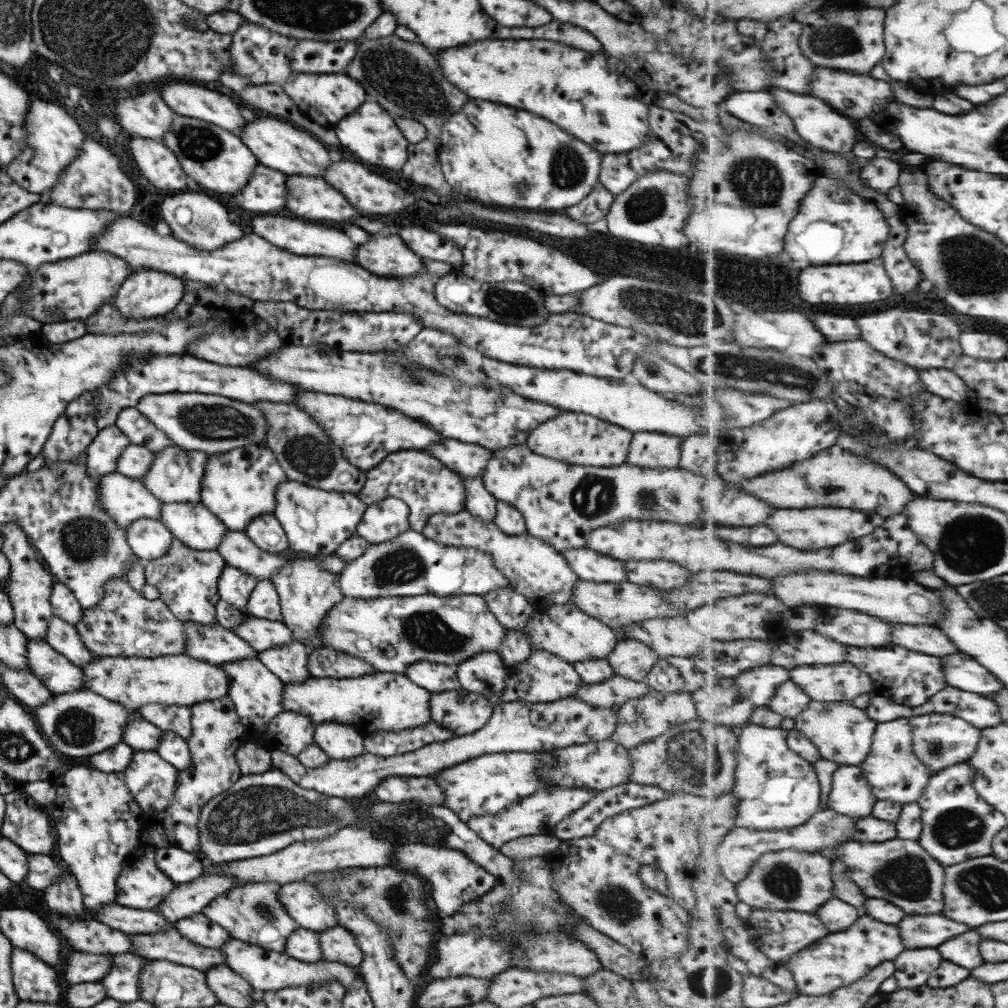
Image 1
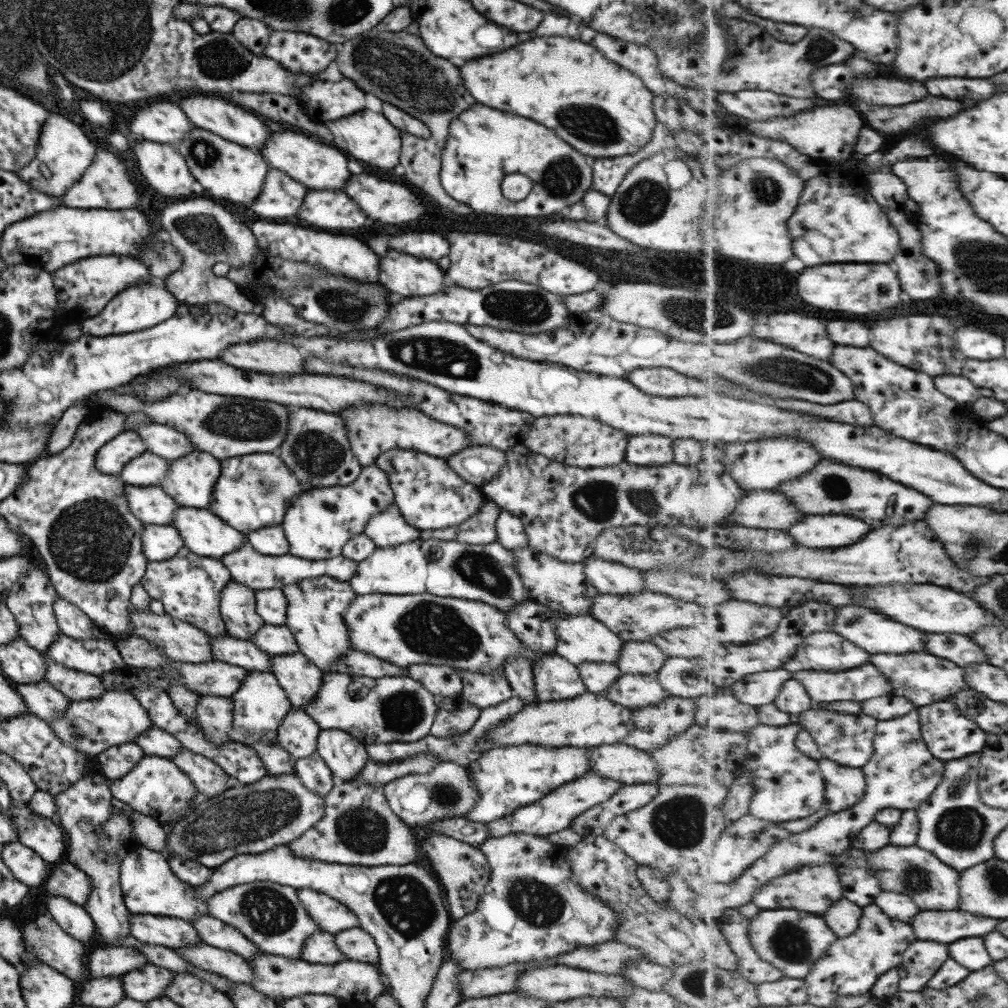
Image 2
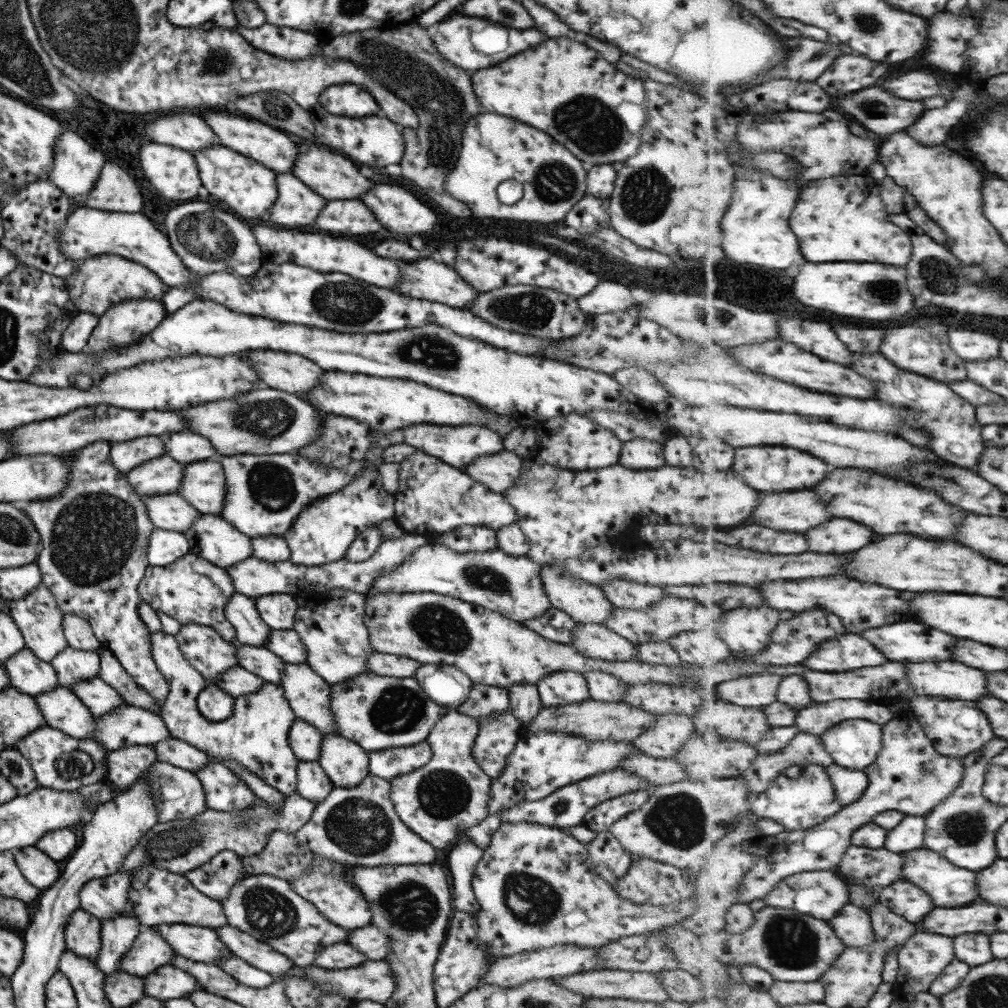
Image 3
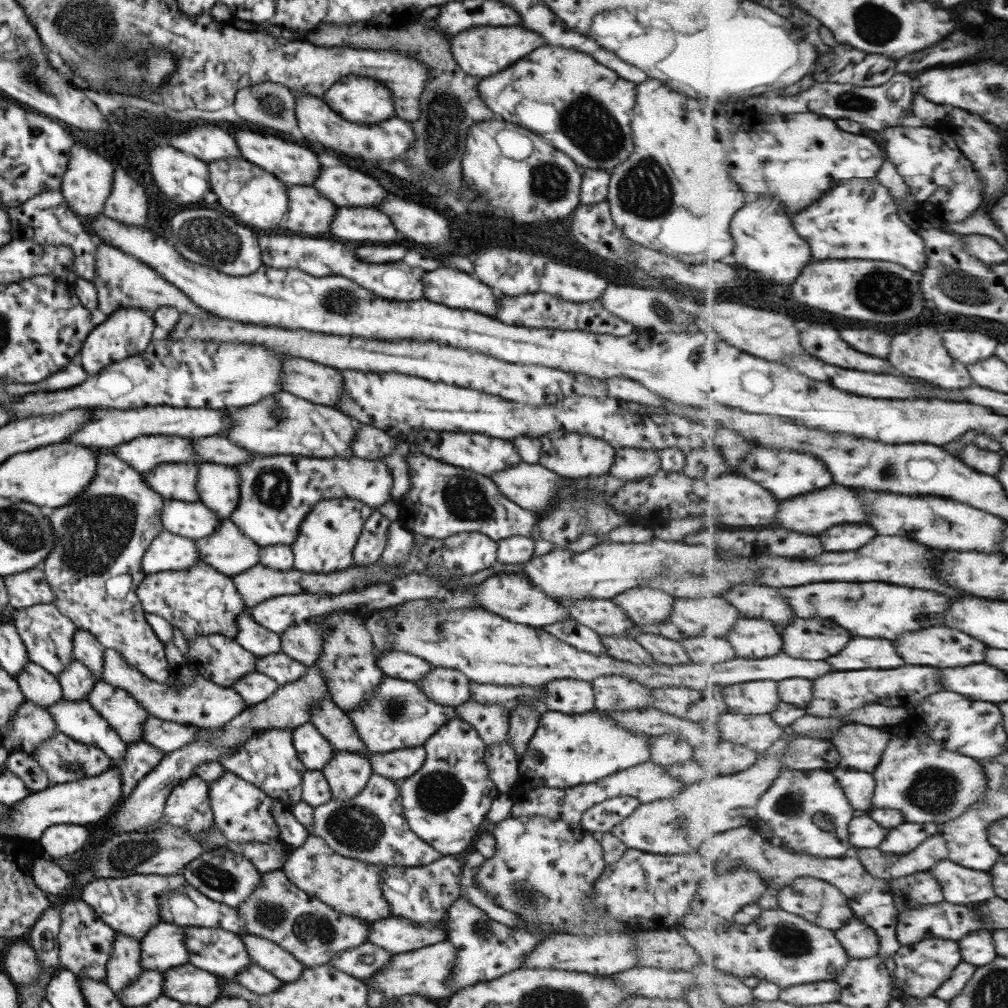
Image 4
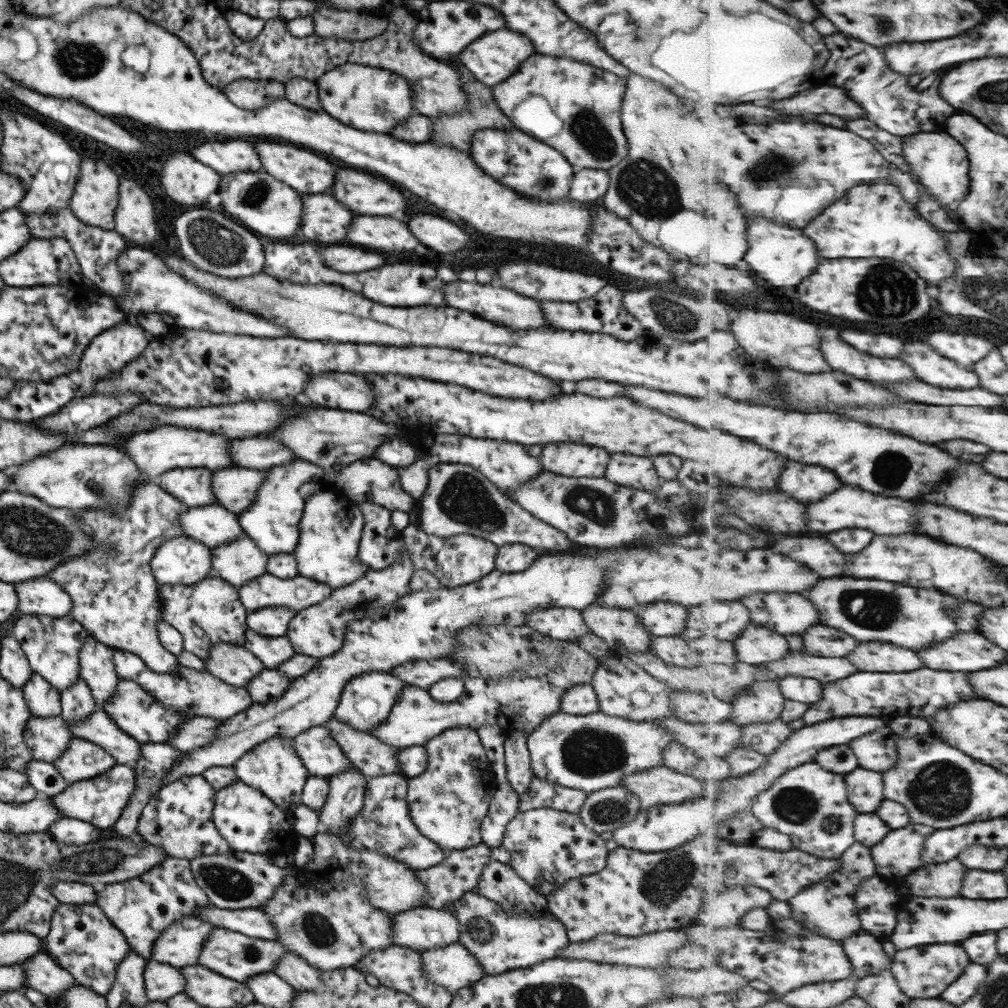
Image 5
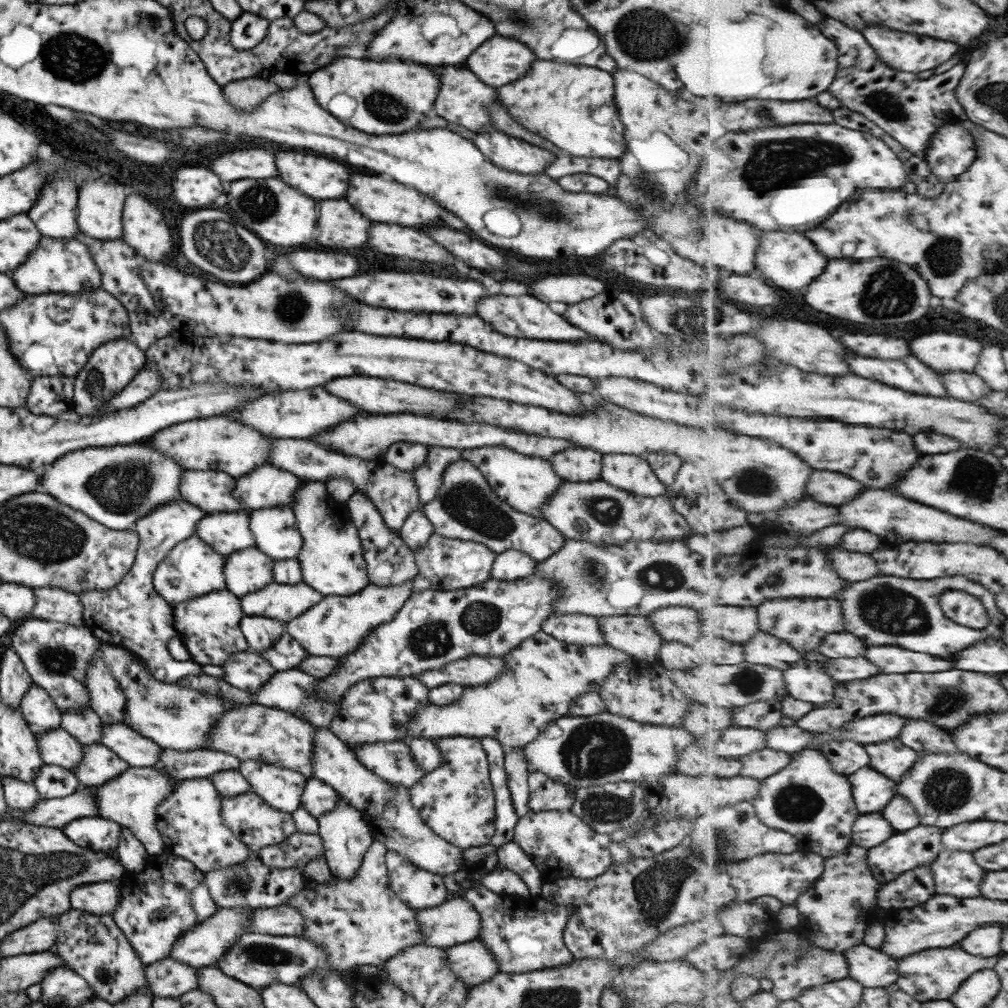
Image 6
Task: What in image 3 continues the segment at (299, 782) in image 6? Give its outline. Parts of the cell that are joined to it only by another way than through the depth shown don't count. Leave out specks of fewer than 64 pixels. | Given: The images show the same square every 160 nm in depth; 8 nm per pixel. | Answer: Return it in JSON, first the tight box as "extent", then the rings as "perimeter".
{"extent":[150,631,298,796],"perimeter":[[[163,631],[150,633],[150,653],[168,686],[168,695],[157,712],[171,737],[182,740],[203,751],[212,761],[233,760],[253,776],[275,788],[282,796],[296,793],[298,759],[288,745],[288,730],[296,719],[284,697],[283,689],[263,681],[260,689],[234,699],[231,716],[222,724],[204,719],[196,707],[196,695],[204,682],[200,674],[181,656],[177,641]]]}

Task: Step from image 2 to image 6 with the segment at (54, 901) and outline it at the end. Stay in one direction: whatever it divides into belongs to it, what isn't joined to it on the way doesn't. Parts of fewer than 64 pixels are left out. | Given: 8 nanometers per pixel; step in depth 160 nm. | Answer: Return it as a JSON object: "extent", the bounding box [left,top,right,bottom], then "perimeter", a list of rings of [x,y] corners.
{"extent":[54,908,150,1005],"perimeter":[[[71,908],[61,913],[56,923],[54,954],[61,957],[67,969],[76,972],[87,982],[97,998],[112,1005],[137,991],[150,995],[143,973],[144,964],[141,964],[134,948],[131,948],[124,934],[113,922],[112,915],[94,915]]]}

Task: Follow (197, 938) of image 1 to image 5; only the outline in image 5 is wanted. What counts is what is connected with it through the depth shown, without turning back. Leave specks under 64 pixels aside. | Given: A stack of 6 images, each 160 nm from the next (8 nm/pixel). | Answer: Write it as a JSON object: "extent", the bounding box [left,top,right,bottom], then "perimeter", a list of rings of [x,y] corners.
{"extent":[272,953,320,991],"perimeter":[[[285,953],[274,964],[272,971],[296,991],[320,989],[320,971],[309,966],[296,954]]]}

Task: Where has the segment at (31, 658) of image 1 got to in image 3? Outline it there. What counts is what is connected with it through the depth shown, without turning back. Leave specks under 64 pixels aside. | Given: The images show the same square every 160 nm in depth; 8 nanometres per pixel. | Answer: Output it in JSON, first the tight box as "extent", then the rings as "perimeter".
{"extent":[70,676,125,717],"perimeter":[[[98,676],[85,680],[78,680],[70,686],[70,691],[88,708],[95,717],[106,712],[115,711],[117,707],[125,705],[124,700],[105,684]]]}

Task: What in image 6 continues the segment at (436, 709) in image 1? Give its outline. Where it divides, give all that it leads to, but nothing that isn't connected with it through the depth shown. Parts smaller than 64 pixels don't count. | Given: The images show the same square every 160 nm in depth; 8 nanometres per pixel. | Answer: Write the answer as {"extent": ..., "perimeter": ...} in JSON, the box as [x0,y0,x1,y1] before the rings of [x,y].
{"extent":[408,736,494,850],"perimeter":[[[452,736],[436,739],[434,743],[441,754],[441,764],[408,788],[411,807],[417,809],[421,821],[433,834],[461,850],[490,843],[494,832],[494,797],[480,741]]]}

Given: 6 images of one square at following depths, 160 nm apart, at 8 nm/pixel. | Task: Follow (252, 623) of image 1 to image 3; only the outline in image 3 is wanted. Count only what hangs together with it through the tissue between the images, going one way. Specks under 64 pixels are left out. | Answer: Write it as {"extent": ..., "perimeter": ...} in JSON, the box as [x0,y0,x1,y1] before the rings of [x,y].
{"extent":[264,628,305,664],"perimeter":[[[291,628],[285,630],[270,629],[264,647],[278,656],[283,662],[291,664],[305,663],[305,647],[298,634]]]}

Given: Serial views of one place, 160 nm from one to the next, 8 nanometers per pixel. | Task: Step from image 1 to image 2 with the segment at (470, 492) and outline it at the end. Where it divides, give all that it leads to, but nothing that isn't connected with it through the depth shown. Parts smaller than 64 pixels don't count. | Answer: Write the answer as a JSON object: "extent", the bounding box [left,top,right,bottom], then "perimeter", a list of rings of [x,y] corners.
{"extent":[455,498,500,545],"perimeter":[[[485,498],[477,512],[474,512],[471,517],[458,524],[455,541],[482,545],[497,540],[494,524],[500,511],[499,506]]]}

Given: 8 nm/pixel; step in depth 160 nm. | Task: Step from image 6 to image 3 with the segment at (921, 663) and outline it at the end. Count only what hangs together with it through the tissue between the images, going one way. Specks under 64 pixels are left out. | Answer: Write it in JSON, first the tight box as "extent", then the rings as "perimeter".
{"extent":[805,634,889,672],"perimeter":[[[859,634],[837,636],[837,640],[829,640],[829,644],[821,646],[821,652],[807,660],[805,666],[821,672],[849,672],[865,666],[881,666],[889,662],[869,640]]]}

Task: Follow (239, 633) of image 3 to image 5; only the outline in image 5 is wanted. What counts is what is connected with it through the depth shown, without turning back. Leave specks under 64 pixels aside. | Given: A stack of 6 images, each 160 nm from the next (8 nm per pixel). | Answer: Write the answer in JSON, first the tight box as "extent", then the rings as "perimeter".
{"extent":[242,628,295,669],"perimeter":[[[250,628],[245,629],[242,646],[258,658],[265,669],[275,669],[295,653],[287,637],[261,636]]]}

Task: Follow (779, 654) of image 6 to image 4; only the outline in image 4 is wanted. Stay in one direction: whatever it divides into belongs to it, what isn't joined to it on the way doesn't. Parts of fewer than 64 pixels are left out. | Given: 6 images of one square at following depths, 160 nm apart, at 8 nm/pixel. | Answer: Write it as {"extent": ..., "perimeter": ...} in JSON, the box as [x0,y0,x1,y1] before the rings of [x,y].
{"extent":[725,616,784,659],"perimeter":[[[743,616],[725,637],[742,659],[762,659],[784,651],[781,634],[767,619]]]}

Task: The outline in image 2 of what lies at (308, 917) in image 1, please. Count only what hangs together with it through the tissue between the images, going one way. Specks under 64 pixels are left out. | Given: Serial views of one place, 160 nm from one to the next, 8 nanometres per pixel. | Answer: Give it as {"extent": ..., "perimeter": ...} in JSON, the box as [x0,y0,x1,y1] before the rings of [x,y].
{"extent":[296,888,359,935],"perimeter":[[[309,888],[296,890],[297,900],[309,918],[321,931],[334,935],[336,932],[357,927],[359,921],[353,912],[332,897]]]}

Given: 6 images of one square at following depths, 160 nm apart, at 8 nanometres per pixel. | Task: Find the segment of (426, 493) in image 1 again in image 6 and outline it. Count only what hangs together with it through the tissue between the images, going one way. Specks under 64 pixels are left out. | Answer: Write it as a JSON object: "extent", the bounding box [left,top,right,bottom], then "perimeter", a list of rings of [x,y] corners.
{"extent":[419,461,564,562],"perimeter":[[[469,461],[448,464],[436,495],[419,509],[433,526],[433,533],[484,544],[495,554],[513,549],[529,555],[535,562],[542,562],[564,543],[563,535],[546,520],[526,515],[503,502]]]}

